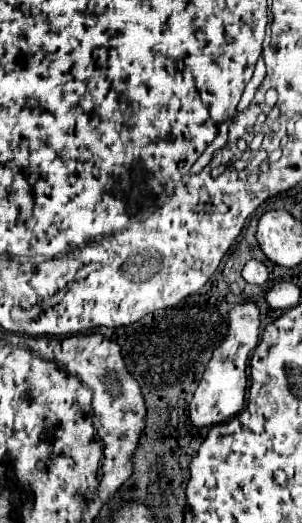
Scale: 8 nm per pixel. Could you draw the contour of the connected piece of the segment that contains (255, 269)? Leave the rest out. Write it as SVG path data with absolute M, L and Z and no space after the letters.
M251 259L243 267L243 279L247 283L253 283L253 285L265 285L269 281L269 271L267 271L267 267L265 267L263 261Z

